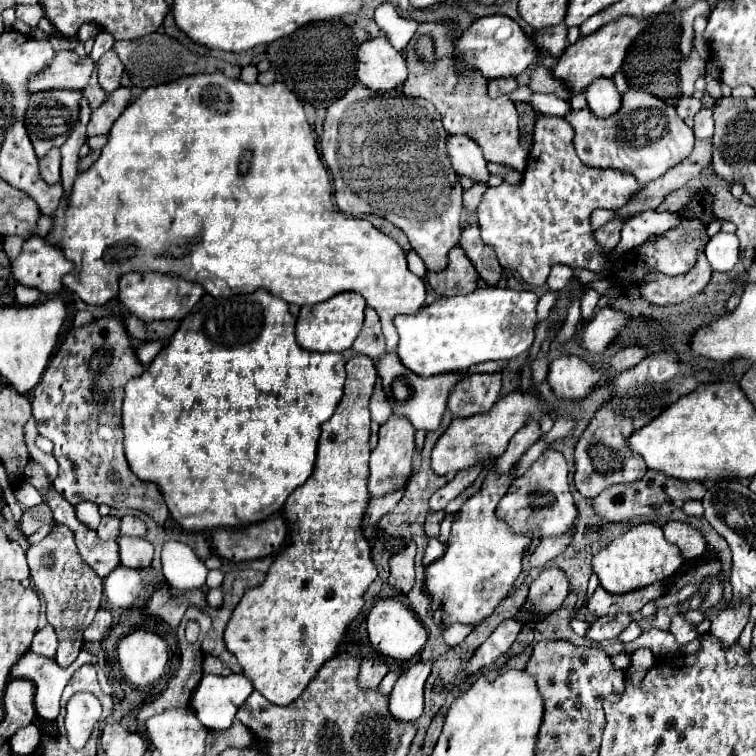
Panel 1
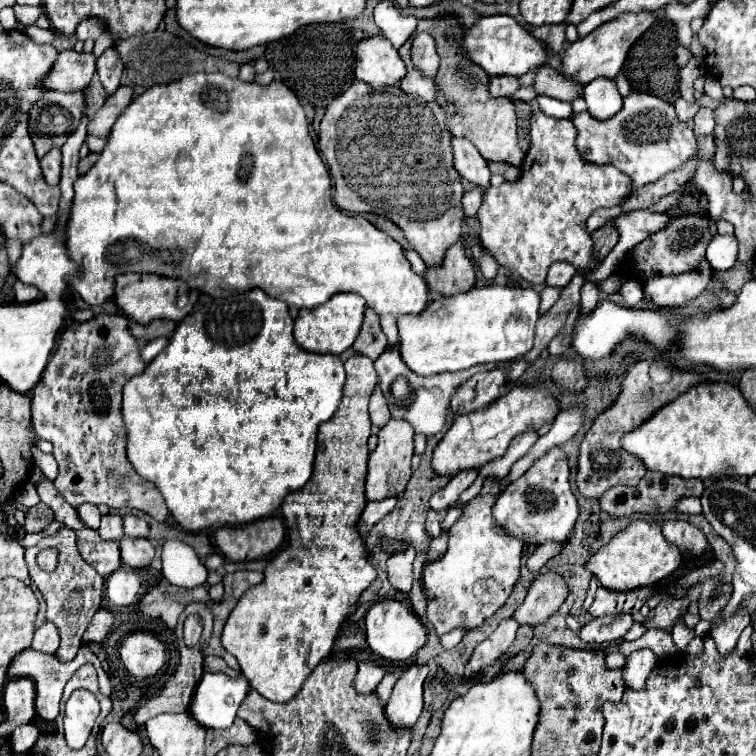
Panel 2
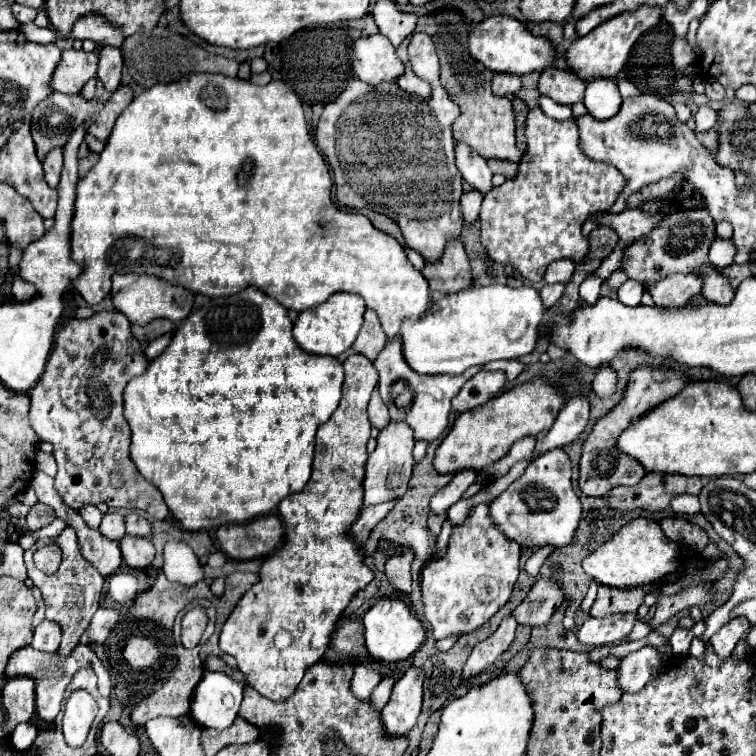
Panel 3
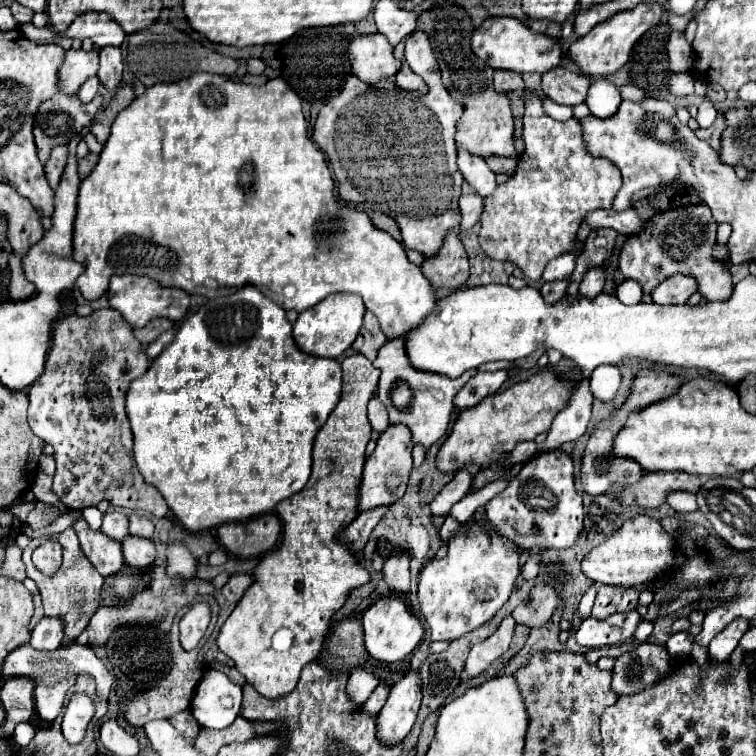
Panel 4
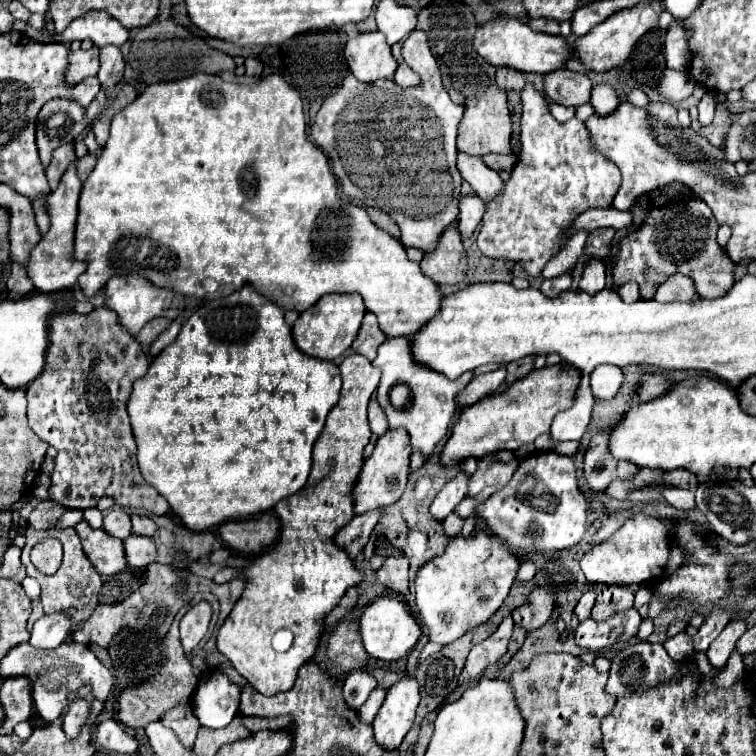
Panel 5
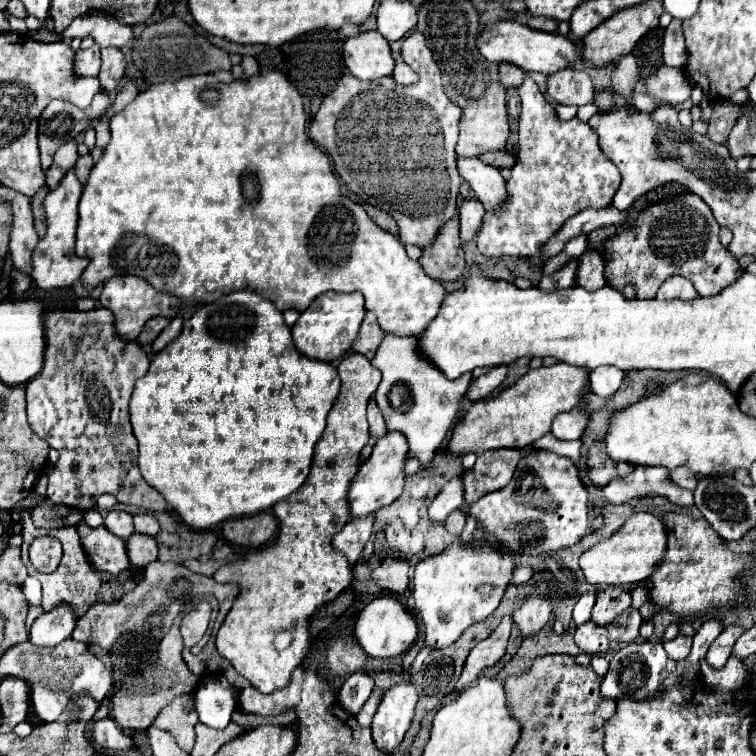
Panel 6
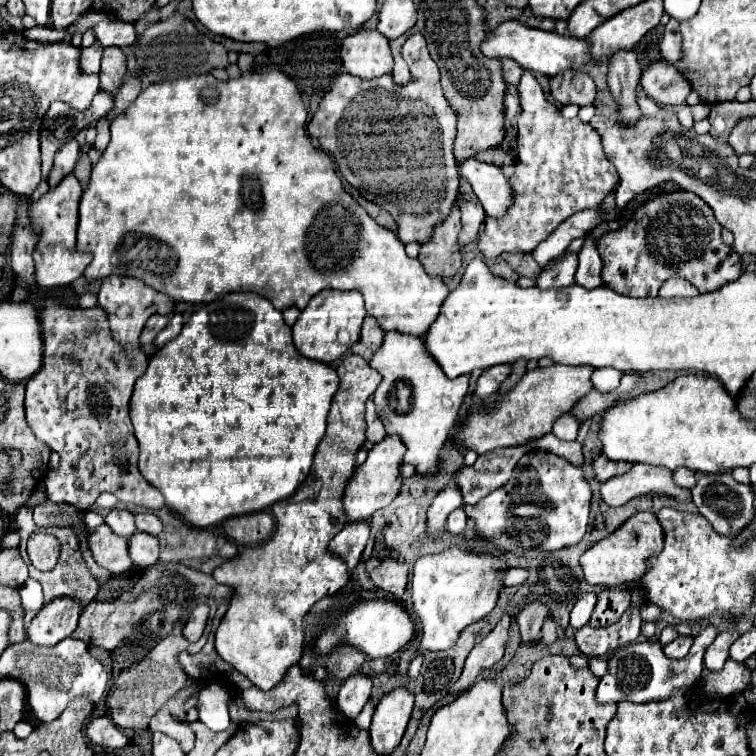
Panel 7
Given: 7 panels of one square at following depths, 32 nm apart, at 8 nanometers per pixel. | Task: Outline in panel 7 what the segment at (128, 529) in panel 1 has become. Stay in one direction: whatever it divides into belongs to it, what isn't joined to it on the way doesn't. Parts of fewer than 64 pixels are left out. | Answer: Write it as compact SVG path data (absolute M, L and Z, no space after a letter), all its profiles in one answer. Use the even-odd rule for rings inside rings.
M140 512L140 514L136 514L136 526L138 526L140 532L154 534L154 536L162 534L162 530L164 530L162 520L156 514L152 514L152 512Z

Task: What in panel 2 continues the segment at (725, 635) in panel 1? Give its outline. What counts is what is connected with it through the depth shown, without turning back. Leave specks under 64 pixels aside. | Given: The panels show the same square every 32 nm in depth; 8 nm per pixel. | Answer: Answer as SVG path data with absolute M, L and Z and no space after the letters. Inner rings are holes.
M738 612L736 616L730 616L728 620L724 620L716 630L712 630L712 640L716 644L716 650L720 654L728 654L734 650L742 630L750 624L750 618L746 612Z

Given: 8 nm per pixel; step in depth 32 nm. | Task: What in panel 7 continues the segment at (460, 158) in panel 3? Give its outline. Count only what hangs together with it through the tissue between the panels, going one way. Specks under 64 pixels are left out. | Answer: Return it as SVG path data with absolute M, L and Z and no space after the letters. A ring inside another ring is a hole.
M468 158L460 162L460 176L472 184L472 190L486 210L486 216L500 218L514 204L514 192L502 168Z

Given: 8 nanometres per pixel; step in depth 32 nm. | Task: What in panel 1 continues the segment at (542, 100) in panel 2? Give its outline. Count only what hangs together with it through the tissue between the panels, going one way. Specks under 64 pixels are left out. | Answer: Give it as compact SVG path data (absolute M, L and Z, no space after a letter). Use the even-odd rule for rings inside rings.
M534 94L528 100L528 104L532 108L536 108L538 112L546 114L546 116L558 116L558 118L564 118L568 114L568 110L572 110L570 108L570 102L560 100L556 96L550 96L550 94Z

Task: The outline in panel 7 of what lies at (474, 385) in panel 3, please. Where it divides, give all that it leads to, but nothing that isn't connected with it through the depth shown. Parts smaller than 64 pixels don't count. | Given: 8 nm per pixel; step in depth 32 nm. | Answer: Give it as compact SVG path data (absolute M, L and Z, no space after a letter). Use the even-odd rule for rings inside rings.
M506 364L504 366L492 366L492 368L484 370L476 382L474 394L480 398L490 398L492 394L498 392L500 384L510 376L510 372L512 372L512 366L506 366Z

